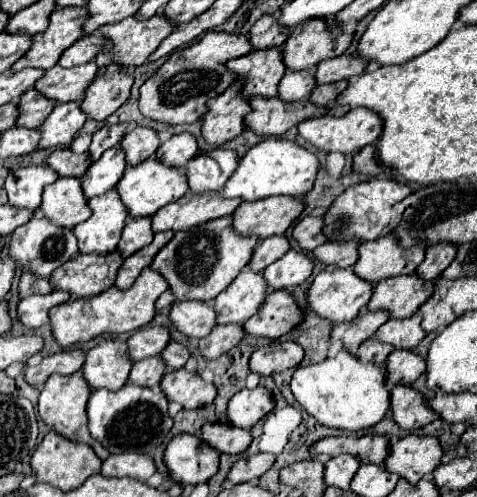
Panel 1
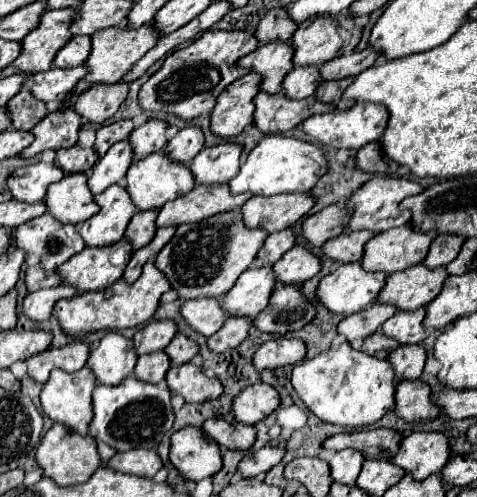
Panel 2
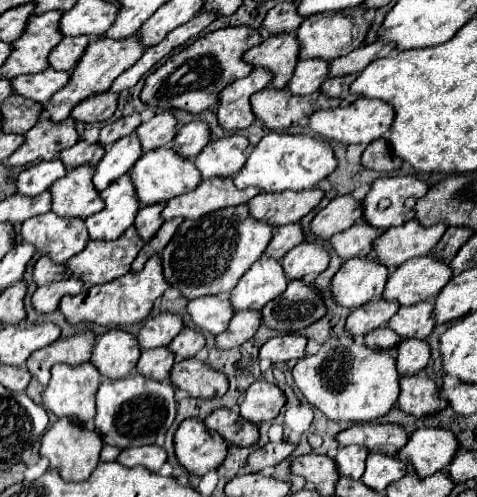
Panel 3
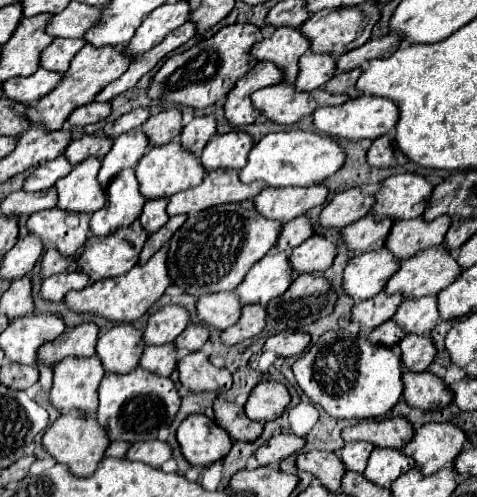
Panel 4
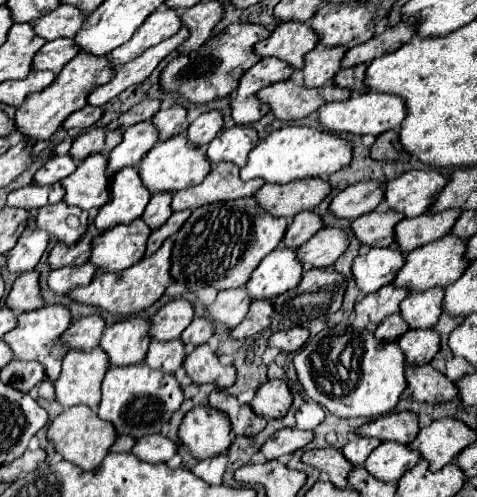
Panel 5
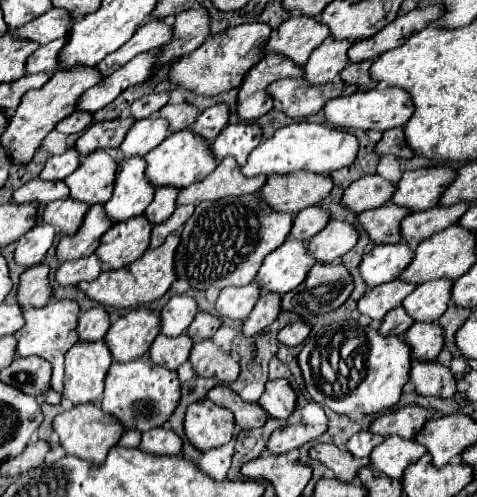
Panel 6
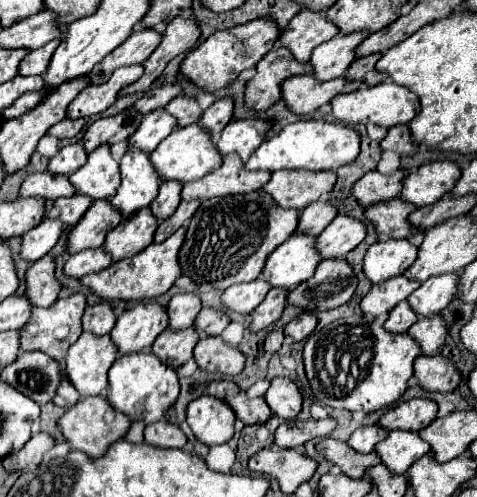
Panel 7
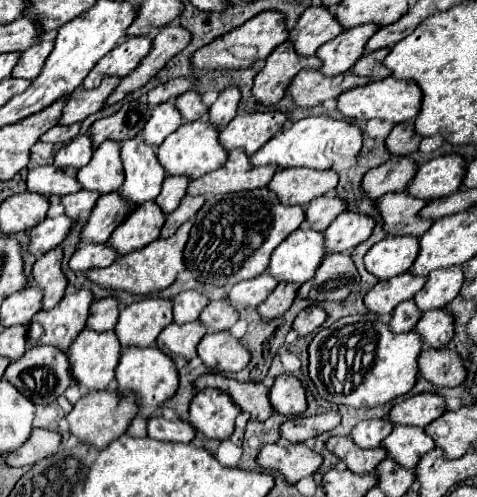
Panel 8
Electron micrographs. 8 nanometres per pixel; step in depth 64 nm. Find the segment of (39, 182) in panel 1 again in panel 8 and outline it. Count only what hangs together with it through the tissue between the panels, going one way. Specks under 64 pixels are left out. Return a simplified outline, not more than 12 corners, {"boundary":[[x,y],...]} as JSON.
{"boundary":[[88,134],[56,152],[54,166],[82,168],[92,158]]}

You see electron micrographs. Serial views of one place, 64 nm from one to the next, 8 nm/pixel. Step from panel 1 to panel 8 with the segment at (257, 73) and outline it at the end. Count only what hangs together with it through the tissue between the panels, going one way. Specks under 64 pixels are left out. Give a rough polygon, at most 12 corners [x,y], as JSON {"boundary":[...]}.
{"boundary":[[310,6],[290,30],[296,54],[312,56],[344,28],[322,6]]}

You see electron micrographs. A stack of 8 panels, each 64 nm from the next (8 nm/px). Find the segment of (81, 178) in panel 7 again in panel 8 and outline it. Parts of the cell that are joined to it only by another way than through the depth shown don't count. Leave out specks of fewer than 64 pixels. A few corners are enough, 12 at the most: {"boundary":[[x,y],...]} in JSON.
{"boundary":[[104,142],[76,174],[82,190],[110,194],[124,182],[118,142]]}

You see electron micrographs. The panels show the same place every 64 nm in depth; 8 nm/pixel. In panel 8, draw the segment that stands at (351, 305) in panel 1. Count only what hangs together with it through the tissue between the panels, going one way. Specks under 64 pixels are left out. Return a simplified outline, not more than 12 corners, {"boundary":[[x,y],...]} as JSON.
{"boundary":[[386,236],[364,266],[378,280],[404,274],[418,256],[412,236]]}

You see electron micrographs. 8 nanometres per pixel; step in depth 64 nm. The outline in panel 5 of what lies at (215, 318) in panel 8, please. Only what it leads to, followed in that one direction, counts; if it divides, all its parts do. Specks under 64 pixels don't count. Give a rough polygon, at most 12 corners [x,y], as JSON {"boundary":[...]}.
{"boundary":[[194,318],[182,332],[186,348],[206,344],[214,334],[212,322]]}

